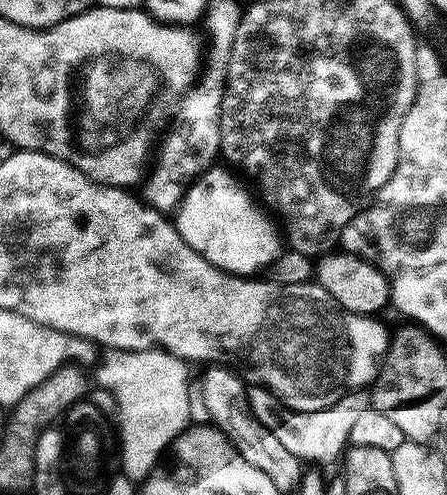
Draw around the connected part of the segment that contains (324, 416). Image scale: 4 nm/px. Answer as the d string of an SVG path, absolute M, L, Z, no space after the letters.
M255 385L248 389L248 404L256 420L276 432L276 436L280 436L280 440L284 440L284 444L288 444L292 452L296 452L296 456L300 456L300 460L304 460L304 464L308 464L315 472L325 472L333 466L335 469L341 463L344 448L348 448L348 443L352 440L357 422L372 407L369 389L363 388L340 396L340 400L328 404L328 408L320 412L299 416L284 408L284 404L273 398L265 387Z

